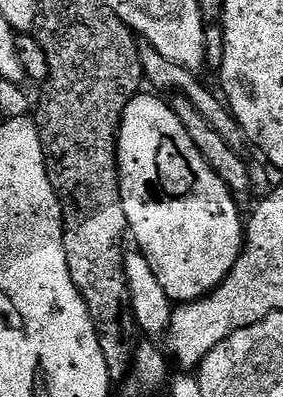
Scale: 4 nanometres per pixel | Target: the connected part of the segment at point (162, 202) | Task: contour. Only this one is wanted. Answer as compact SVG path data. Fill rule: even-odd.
M146 91L139 92L124 107L118 128L118 186L129 236L134 236L137 252L146 256L156 279L160 279L164 295L172 303L189 303L214 292L242 253L244 213L242 217L239 202L224 179L208 167L196 143L188 139L188 131L184 131L184 123L173 108L158 97L149 97Z

